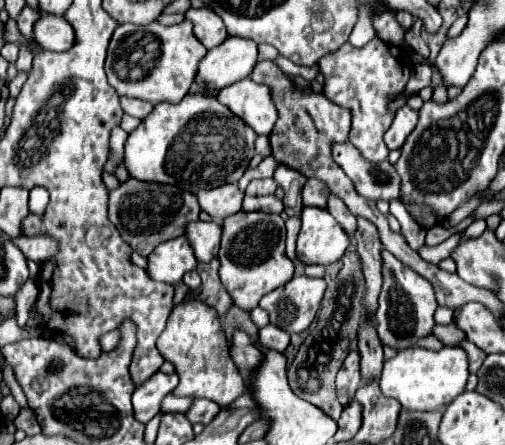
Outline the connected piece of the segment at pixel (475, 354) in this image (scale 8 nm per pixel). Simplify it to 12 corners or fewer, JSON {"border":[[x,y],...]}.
{"border":[[467,339],[461,342],[467,352],[469,372],[476,374],[486,354]]}

